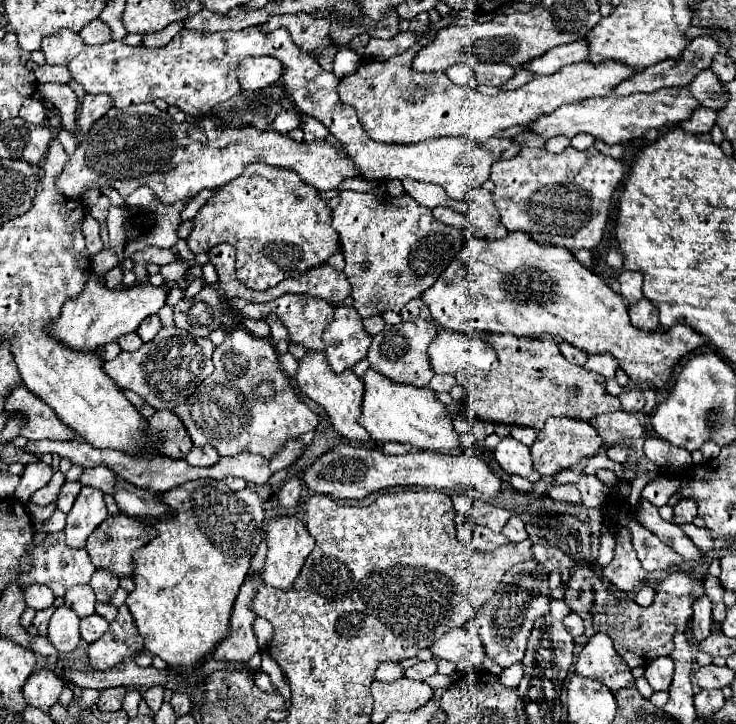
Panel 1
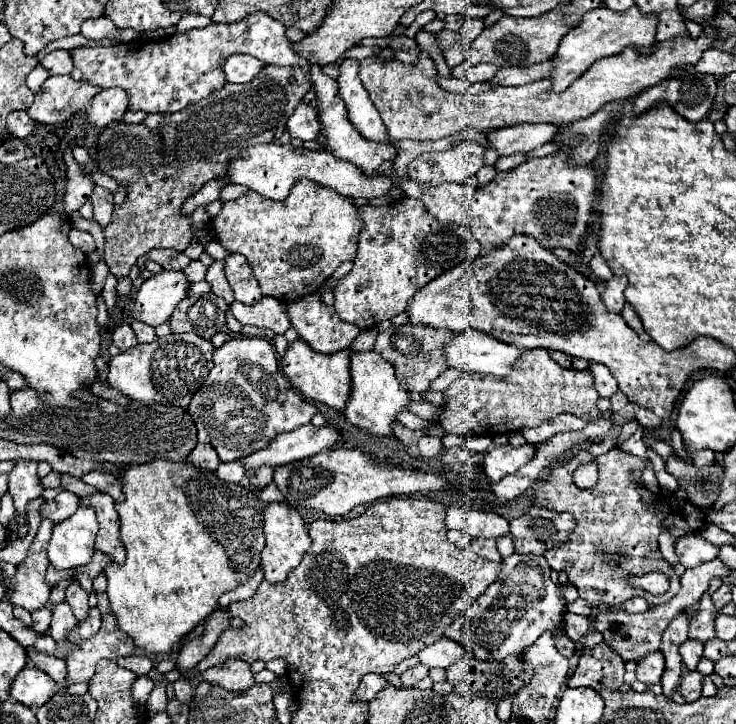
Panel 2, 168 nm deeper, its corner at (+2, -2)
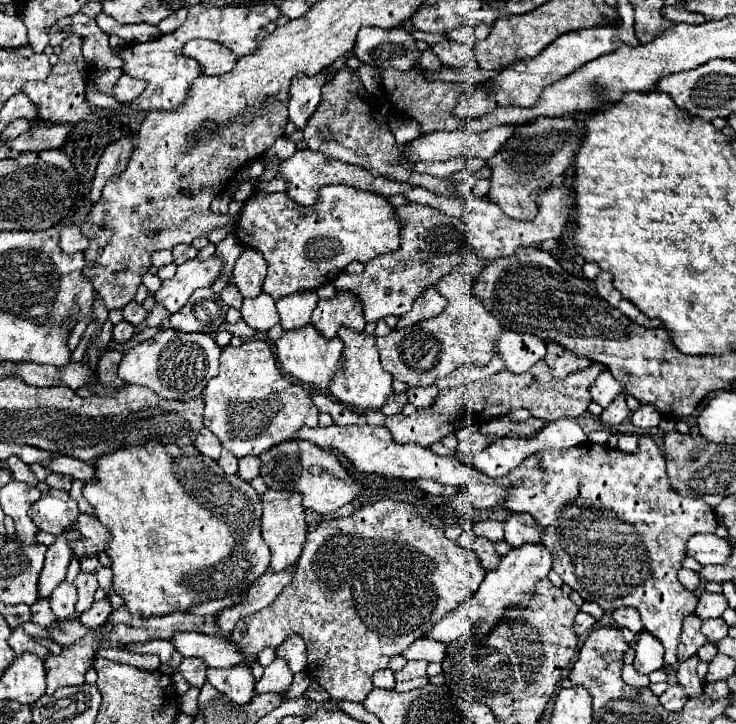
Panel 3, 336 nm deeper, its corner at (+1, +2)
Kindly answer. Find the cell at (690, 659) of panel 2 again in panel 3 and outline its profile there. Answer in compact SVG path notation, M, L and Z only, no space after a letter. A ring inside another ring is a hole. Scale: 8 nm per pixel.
M694 655L692 659L686 659L684 663L680 663L678 671L676 671L678 685L682 685L688 699L694 699L694 697L702 695L702 681L696 675L696 663L698 663L698 657Z

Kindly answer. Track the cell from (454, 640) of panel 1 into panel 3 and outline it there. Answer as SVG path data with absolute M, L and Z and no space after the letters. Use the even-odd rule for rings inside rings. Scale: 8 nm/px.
M416 639L416 643L412 643L410 647L406 647L402 651L402 657L408 661L428 661L428 663L440 663L446 655L446 645L444 643L436 643L432 639Z

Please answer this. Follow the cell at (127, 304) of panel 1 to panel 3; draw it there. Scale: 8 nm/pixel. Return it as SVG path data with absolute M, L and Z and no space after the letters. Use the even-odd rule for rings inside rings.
M218 255L208 259L192 259L178 265L172 279L162 281L162 287L154 293L158 305L164 305L170 313L180 311L190 295L200 287L210 287L222 275L224 261Z

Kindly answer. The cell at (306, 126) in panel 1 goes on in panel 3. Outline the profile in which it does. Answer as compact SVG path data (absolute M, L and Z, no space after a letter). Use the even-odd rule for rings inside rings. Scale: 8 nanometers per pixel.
M350 51L339 57L336 63L332 65L332 71L326 73L316 73L316 75L296 75L290 85L290 101L288 101L288 113L290 121L298 127L304 129L306 121L310 115L316 111L318 103L322 101L322 87L344 67L346 59L353 57L354 52Z

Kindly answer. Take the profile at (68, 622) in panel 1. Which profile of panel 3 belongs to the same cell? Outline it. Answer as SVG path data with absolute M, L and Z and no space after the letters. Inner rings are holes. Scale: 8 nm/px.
M60 583L54 593L50 595L50 605L58 621L66 621L74 615L74 603L76 603L76 585L74 583Z

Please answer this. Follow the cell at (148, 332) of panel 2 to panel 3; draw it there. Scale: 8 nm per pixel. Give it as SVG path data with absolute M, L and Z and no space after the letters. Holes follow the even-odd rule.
M130 301L128 305L124 305L122 307L122 313L124 313L124 319L128 321L128 323L132 323L132 325L140 325L144 319L146 319L146 311L144 311L144 307L142 305L138 305L136 301Z

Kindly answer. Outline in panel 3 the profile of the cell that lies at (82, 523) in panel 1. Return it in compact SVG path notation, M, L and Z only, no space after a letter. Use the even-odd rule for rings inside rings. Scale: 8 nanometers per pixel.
M76 531L62 533L56 537L56 543L52 547L48 547L46 563L44 563L44 569L40 573L40 581L38 581L42 599L48 599L50 593L64 581L66 567L70 561L70 553L72 553L70 539L76 539L76 537L78 537Z

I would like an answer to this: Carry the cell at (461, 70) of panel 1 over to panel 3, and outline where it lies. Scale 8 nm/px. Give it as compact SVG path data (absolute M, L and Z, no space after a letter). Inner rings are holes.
M458 27L458 29L450 31L448 37L450 37L452 41L458 41L458 43L474 45L474 29L472 29L472 27Z

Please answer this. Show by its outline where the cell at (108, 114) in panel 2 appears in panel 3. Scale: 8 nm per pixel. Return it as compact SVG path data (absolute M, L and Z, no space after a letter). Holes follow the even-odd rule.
M122 75L120 81L114 87L114 99L122 101L122 103L130 103L132 99L138 99L146 89L146 81L144 79L134 79L128 75Z

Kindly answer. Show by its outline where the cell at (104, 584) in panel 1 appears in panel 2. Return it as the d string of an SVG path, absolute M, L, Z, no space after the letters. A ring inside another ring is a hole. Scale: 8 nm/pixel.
M95 551L95 555L93 555L91 563L89 563L85 569L87 569L87 575L89 575L91 579L95 579L97 575L101 575L101 573L107 569L107 565L111 565L111 557L109 557L109 555L105 555L105 553Z

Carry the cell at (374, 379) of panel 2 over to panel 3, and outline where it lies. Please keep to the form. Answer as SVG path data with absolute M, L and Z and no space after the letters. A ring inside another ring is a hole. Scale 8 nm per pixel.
M340 327L338 337L344 341L344 351L340 365L330 381L330 395L340 399L346 405L352 405L360 411L364 409L380 409L386 403L386 397L392 393L392 377L382 369L378 351L374 347L374 335L358 333L350 327Z

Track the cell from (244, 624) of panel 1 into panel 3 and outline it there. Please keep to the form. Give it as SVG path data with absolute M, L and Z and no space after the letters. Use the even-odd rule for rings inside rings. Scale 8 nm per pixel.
M250 667L208 669L206 677L212 687L216 687L236 705L248 705L254 697L254 677Z

